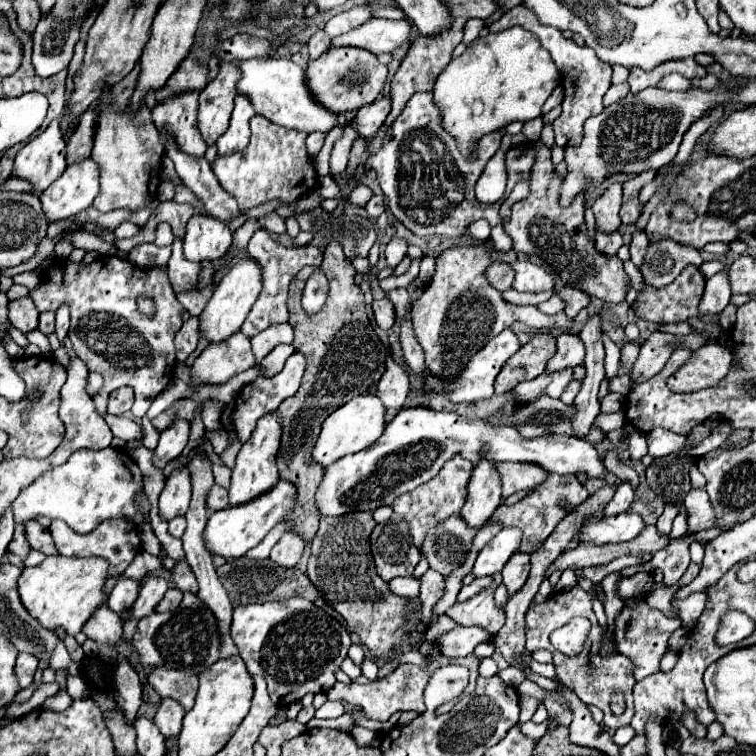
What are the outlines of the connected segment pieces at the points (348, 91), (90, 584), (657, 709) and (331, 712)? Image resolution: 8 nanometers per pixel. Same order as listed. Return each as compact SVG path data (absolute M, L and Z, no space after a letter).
M356 47L328 49L322 57L310 61L306 69L306 85L310 89L310 95L314 97L316 103L320 103L322 107L326 107L336 115L346 111L356 111L376 101L376 97L382 93L386 77L388 77L386 65L378 63L374 53Z
M46 557L38 567L26 567L18 579L18 595L26 611L48 631L64 629L66 635L76 635L90 613L100 607L106 597L102 587L106 583L106 563L102 559L66 559Z
M702 619L692 627L692 631L688 633L686 637L686 645L682 647L682 651L678 653L678 661L674 665L672 671L668 673L652 674L642 681L638 681L634 685L634 705L636 705L636 713L634 713L634 719L632 719L632 727L636 729L638 735L644 735L644 723L648 721L650 713L656 713L658 719L664 719L668 721L666 717L670 717L672 713L676 713L678 717L682 717L684 709L692 709L696 713L696 719L704 725L710 725L716 715L714 711L710 709L708 705L708 699L706 699L706 689L704 689L704 683L702 683L702 675L706 671L706 667L714 661L718 661L720 657L724 657L724 649L722 647L708 647L708 623Z
M434 653L428 657L428 667L426 669L420 669L418 665L400 665L394 673L390 673L388 677L384 677L382 681L372 681L372 683L366 683L366 685L358 685L358 683L350 683L350 685L344 685L344 683L334 683L334 687L330 691L326 691L326 695L330 693L330 701L326 701L320 709L316 709L316 717L318 719L330 719L330 717L340 717L344 713L344 707L340 701L346 701L348 705L352 707L362 707L364 715L368 719L376 719L376 721L388 721L396 711L416 711L416 713L424 713L424 697L422 697L422 691L430 679L430 675L442 667L442 665L448 665L448 663L456 663L456 665L464 665L470 669L470 683L466 687L466 693L470 693L474 687L476 687L476 677L478 677L478 665L480 665L480 659L470 653L468 657L462 657L462 659L450 659L450 657L444 657L442 653Z

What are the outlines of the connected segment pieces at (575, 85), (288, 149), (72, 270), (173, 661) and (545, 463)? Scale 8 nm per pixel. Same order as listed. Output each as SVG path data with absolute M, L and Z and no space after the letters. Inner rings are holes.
M518 5L512 11L504 13L488 29L490 29L490 33L496 33L496 31L502 31L502 29L508 29L508 27L514 27L514 25L520 25L520 27L532 31L534 35L538 35L542 47L546 51L550 51L550 55L552 55L558 71L562 73L562 77L568 77L568 79L562 79L562 87L564 87L562 115L552 123L552 129L554 129L554 135L556 135L556 145L560 145L560 147L576 147L582 141L584 121L588 117L592 117L592 115L602 113L602 109L604 109L602 97L606 95L606 91L610 87L612 67L606 61L598 59L598 55L590 47L578 47L572 39L566 39L554 27L542 27L538 23L538 19L534 19L534 13L530 9L526 9L526 7L522 7L522 5Z
M260 115L251 118L250 129L250 145L242 153L216 157L212 165L212 171L218 177L220 185L238 201L242 213L274 199L282 203L292 203L304 193L314 191L318 175L304 143L308 133L278 127L268 119L262 119Z
M98 257L90 265L64 261L64 265L60 267L60 275L56 279L54 279L54 267L44 271L44 277L30 291L30 297L36 303L36 309L40 313L42 311L58 311L58 307L62 303L66 303L70 307L70 333L68 333L68 337L74 345L74 351L92 373L100 373L104 377L102 389L92 397L96 403L98 415L102 415L102 417L106 415L108 395L118 387L130 385L136 389L150 389L150 403L152 403L154 397L170 383L172 373L174 373L174 365L176 365L176 361L174 361L174 335L182 327L184 307L178 303L178 299L170 287L166 269L162 269L162 267L140 269L120 257L106 257L106 259ZM140 293L150 295L156 303L156 315L152 319L144 317L136 307L136 297Z
M184 593L184 599L176 611L150 613L140 619L132 639L132 647L138 655L134 671L140 675L142 699L148 703L160 703L161 697L148 683L148 675L154 667L172 667L192 675L200 675L206 667L218 661L218 629L214 627L214 615L210 615L210 609L206 609L196 595Z
M408 407L386 425L382 439L378 439L374 447L346 455L324 469L324 479L316 491L318 513L322 517L336 517L350 511L374 511L382 505L392 505L392 501L402 493L408 493L418 485L434 479L442 465L454 455L460 455L476 465L482 451L486 451L486 459L492 463L534 463L560 475L584 471L588 477L604 479L606 471L604 463L596 455L594 445L578 437L546 433L534 439L526 439L514 425L492 425L488 421L462 417L456 413Z

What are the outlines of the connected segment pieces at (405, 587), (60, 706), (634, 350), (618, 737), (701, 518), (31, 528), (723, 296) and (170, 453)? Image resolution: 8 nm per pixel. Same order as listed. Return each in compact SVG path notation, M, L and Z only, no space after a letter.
M404 577L404 579L392 579L388 581L388 591L398 597L418 597L418 591L420 591L420 579L414 579L414 577Z
M64 691L55 696L48 697L43 704L43 708L54 712L62 712L66 710L71 703L72 698Z
M628 342L621 349L621 361L630 371L632 371L632 367L634 365L634 361L636 361L638 357L639 350L640 344L635 342Z
M630 725L620 727L620 729L616 729L616 733L614 733L614 743L616 743L616 745L626 745L634 735L636 735L636 733L634 733L634 729L632 729Z
M692 489L686 495L684 505L686 505L688 513L690 513L688 527L690 527L692 533L710 529L714 525L714 511L712 511L712 505L710 505L708 497L704 495L704 489Z
M36 521L26 523L26 539L32 549L42 551L44 555L58 555L54 541L52 541L52 535L40 523L36 523Z
M718 273L706 281L700 305L698 305L698 317L708 317L708 315L718 315L730 301L730 281L728 275Z
M174 423L170 431L162 433L158 447L154 449L154 457L152 457L154 467L164 469L172 459L176 459L186 447L188 437L190 437L190 427L186 427L186 423Z

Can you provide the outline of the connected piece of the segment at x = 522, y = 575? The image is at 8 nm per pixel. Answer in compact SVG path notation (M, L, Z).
M514 553L502 571L504 585L510 595L514 591L518 591L522 587L522 583L526 583L528 571L530 571L530 557L526 553Z

